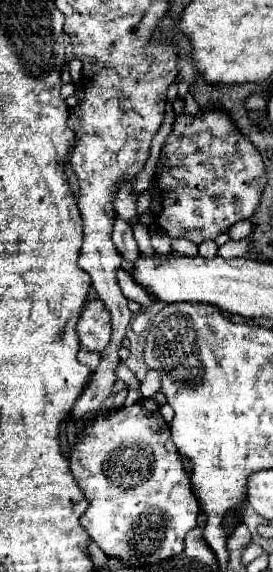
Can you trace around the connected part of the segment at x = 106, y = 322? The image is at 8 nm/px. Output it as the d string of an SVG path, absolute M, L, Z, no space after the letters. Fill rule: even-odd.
M87 300L77 322L81 350L101 352L111 342L111 312L97 300Z

